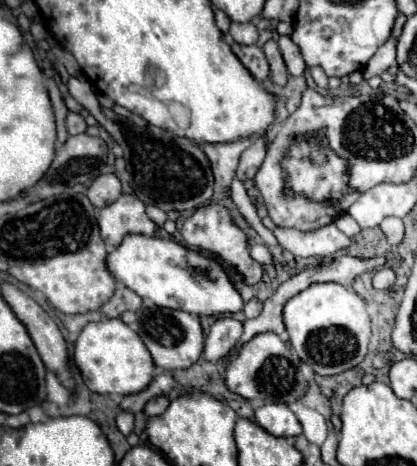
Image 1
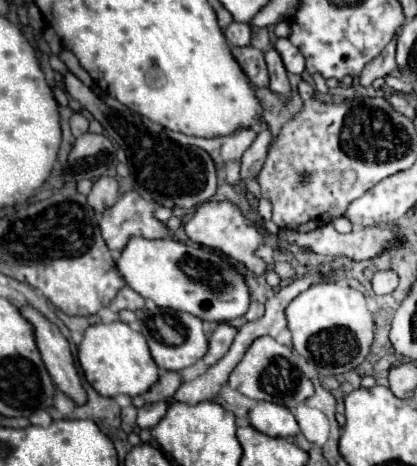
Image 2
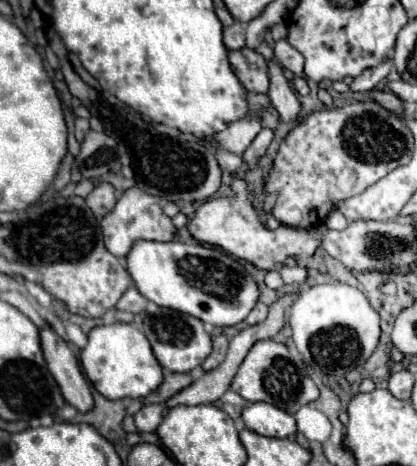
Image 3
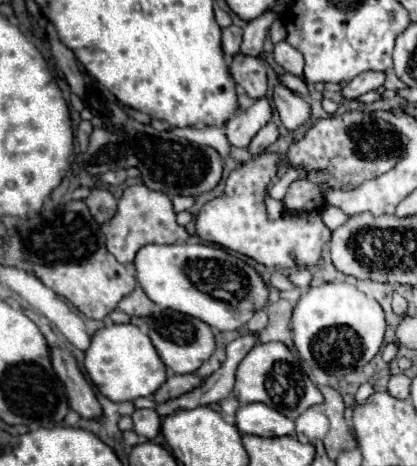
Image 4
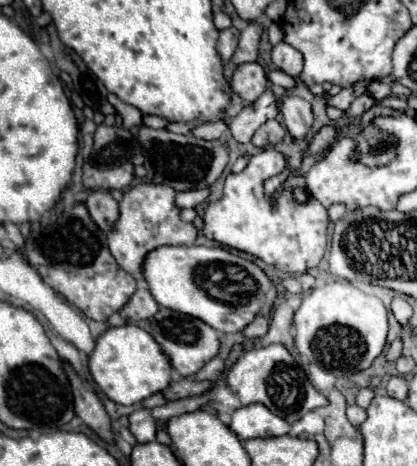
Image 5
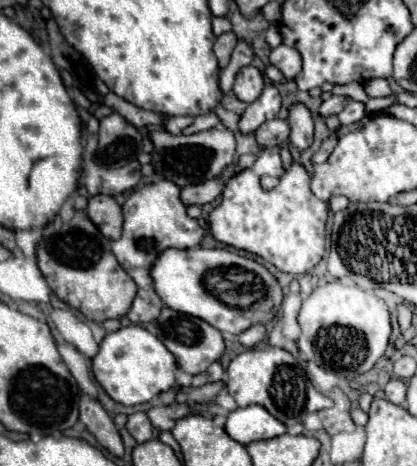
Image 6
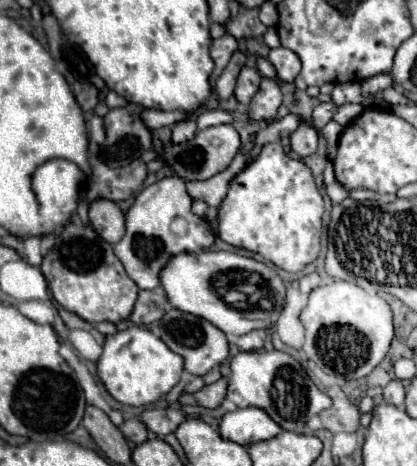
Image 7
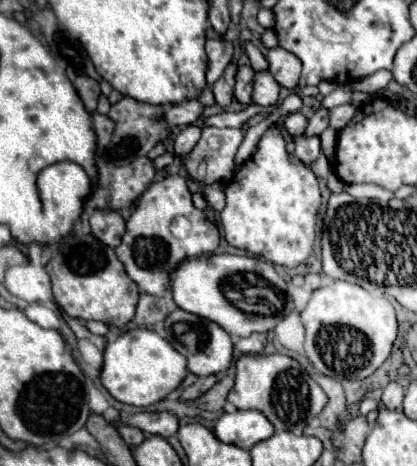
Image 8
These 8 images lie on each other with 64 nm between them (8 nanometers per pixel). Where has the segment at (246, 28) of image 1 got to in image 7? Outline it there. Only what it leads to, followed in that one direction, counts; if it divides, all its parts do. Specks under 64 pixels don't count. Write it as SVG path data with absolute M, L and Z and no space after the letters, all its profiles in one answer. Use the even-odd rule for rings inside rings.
M224 34L222 38L216 38L212 40L212 46L210 46L210 56L214 58L216 62L216 68L212 72L212 80L216 80L220 76L220 72L226 68L232 52L236 50L236 38L232 34Z

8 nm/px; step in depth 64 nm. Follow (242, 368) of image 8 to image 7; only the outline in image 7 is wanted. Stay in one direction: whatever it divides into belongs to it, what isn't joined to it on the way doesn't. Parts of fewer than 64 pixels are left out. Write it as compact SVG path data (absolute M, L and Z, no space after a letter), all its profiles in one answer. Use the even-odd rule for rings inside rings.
M254 350L238 352L230 360L230 380L228 380L228 400L238 408L256 406L266 410L272 420L276 420L284 430L302 432L308 418L320 414L332 406L332 400L314 386L304 368L286 352L280 350Z

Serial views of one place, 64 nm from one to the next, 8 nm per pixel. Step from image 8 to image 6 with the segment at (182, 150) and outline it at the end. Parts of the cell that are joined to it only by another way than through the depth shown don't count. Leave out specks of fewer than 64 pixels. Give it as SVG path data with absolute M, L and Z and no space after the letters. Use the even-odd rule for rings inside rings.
M176 116L176 117L170 117L164 124L163 127L165 129L174 134L178 135L182 133L182 130L186 128L186 126L190 126L192 124L193 118L190 118L188 116L181 117L181 116Z

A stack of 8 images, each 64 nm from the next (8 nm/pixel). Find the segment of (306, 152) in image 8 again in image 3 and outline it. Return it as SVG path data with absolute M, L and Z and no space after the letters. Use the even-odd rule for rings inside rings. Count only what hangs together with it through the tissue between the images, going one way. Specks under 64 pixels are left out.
M276 58L268 60L268 70L270 70L268 96L270 96L272 104L276 106L282 120L296 120L300 116L300 102Z

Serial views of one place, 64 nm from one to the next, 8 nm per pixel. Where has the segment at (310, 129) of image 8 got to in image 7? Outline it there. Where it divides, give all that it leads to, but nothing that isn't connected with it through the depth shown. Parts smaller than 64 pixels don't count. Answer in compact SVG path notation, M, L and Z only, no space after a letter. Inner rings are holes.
M322 102L314 108L314 114L312 114L312 124L314 128L322 128L334 114L336 114L336 104L334 102Z

